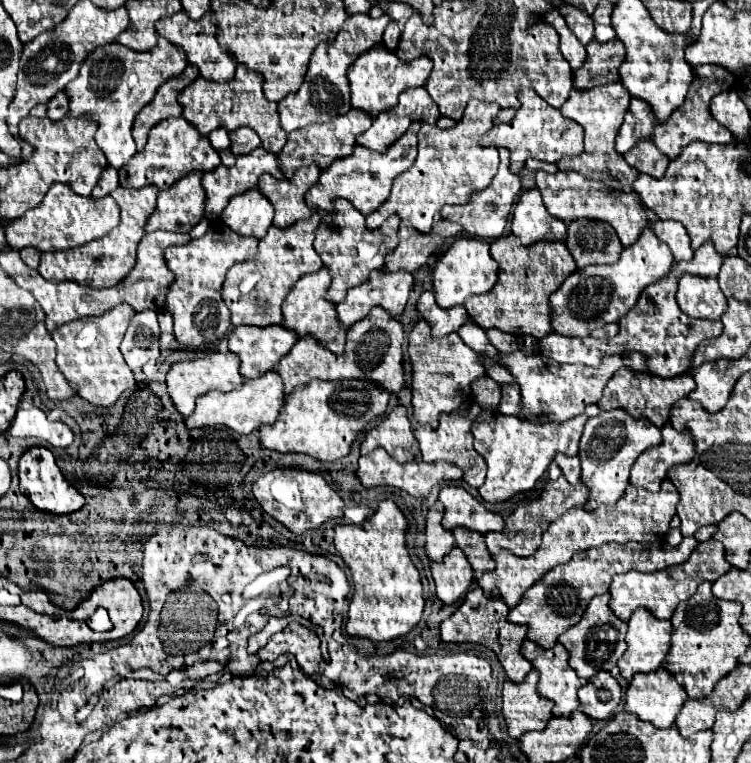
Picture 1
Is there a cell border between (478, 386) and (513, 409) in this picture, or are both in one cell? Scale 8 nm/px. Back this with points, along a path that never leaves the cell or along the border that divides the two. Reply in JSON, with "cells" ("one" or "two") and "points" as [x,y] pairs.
{"cells":"two","points":[[498,410],[498,406],[501,404],[502,399],[501,384]]}

